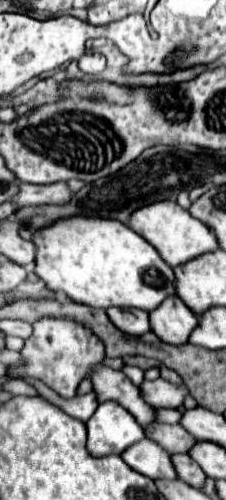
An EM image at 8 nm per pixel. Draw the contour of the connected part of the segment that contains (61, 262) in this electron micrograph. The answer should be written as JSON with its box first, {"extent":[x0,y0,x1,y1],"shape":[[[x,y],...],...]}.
{"extent":[34,217,176,311],"shape":[[[70,217],[70,221],[58,221],[50,229],[34,233],[38,245],[36,275],[46,281],[52,291],[64,291],[70,299],[90,305],[94,309],[110,307],[136,307],[142,311],[156,309],[166,297],[176,295],[176,279],[172,267],[160,257],[160,253],[128,225],[118,221],[98,221],[94,217]]]}

